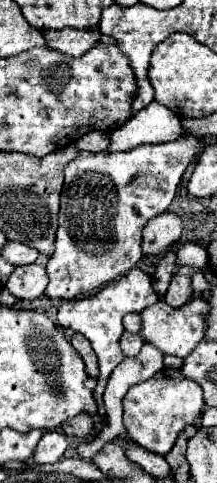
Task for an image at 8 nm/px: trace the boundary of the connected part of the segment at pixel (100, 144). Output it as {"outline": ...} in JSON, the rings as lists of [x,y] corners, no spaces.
{"outline":[[[93,130],[93,132],[87,132],[87,134],[83,134],[81,138],[77,138],[77,140],[75,140],[75,148],[77,148],[79,152],[99,154],[99,152],[107,152],[109,142],[111,142],[109,134]]]}

